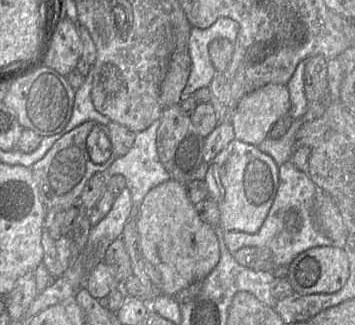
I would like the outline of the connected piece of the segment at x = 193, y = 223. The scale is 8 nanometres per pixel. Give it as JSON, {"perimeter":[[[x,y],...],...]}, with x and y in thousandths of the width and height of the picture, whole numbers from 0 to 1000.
{"perimeter":[[[479,548],[431,575],[397,625],[383,689],[397,775],[454,843],[462,908],[490,911],[541,871],[569,865],[617,806],[611,723],[558,662],[530,609],[524,566]]]}

